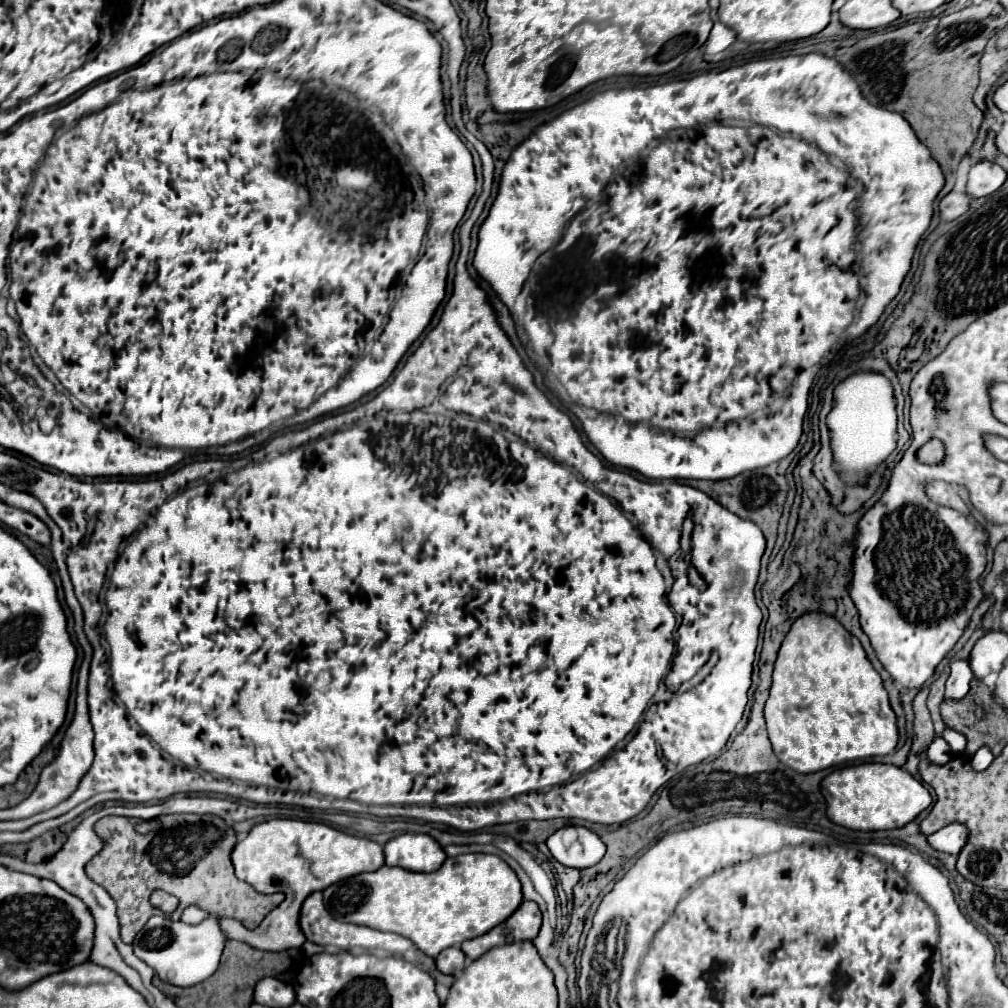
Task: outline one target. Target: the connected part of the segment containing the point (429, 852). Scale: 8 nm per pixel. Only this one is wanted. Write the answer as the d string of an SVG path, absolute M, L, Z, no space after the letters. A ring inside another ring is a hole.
M423 833L397 835L385 845L385 863L405 867L409 871L437 871L447 855L443 847Z

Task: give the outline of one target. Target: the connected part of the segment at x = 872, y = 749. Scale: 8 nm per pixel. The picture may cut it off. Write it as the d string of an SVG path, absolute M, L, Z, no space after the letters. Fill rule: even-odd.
M807 613L791 625L775 661L773 685L765 703L765 721L777 759L803 775L843 763L885 757L895 753L899 743L897 717L879 673L869 663L861 643L833 621L833 617L823 613Z

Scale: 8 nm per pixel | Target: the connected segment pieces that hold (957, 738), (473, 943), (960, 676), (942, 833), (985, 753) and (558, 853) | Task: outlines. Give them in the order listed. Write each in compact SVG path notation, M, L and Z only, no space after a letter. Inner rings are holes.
M945 729L943 731L943 739L949 743L951 753L955 753L955 755L963 753L963 749L965 749L965 737L961 733L957 733L953 729Z
M523 901L519 905L519 909L505 923L493 927L489 933L485 933L477 939L465 941L461 945L461 949L465 951L465 955L471 961L475 961L493 947L509 945L509 943L517 943L517 941L533 941L541 929L541 923L543 923L543 915L541 915L537 903Z
M953 661L951 673L949 673L949 679L945 685L945 699L953 699L953 701L963 699L969 691L971 677L973 677L973 673L971 673L967 661Z
M949 823L945 825L943 829L931 833L927 837L929 845L935 849L935 851L941 851L941 853L949 853L949 855L959 855L961 849L965 847L969 839L969 829L963 825L963 823Z
M981 747L975 755L973 755L973 759L971 759L971 765L973 765L973 769L975 771L985 771L991 763L993 763L993 755L991 755L991 751L988 747Z
M561 827L547 839L551 855L565 867L593 867L605 855L605 843L587 827Z

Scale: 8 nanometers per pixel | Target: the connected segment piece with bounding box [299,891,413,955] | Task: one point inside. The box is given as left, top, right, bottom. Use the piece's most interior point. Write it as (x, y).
(318, 926)

